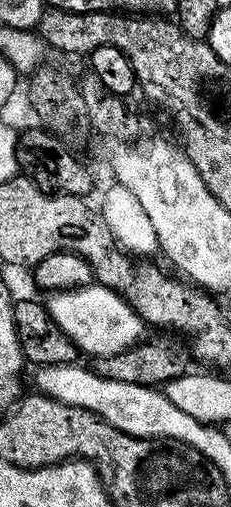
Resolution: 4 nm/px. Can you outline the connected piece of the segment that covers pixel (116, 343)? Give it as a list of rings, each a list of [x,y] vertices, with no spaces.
[[[97,283],[81,289],[52,291],[44,301],[44,306],[52,320],[61,328],[77,350],[90,354],[90,357],[110,357],[112,354],[137,346],[143,340],[146,324],[137,312],[126,302],[126,298],[115,289]]]

